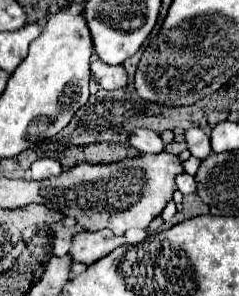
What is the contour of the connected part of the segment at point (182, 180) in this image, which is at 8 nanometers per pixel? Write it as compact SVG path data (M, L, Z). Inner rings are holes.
M187 172L179 174L179 176L177 176L177 188L179 188L181 194L191 194L191 192L195 192L195 178L189 176Z

